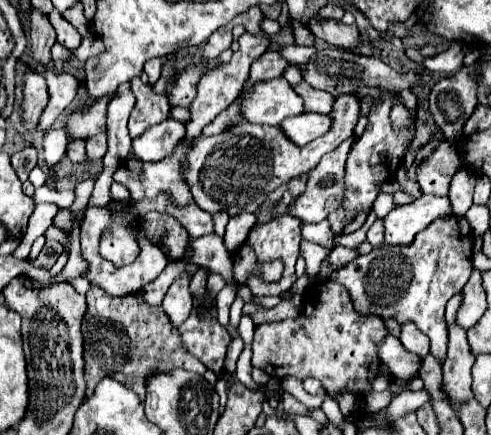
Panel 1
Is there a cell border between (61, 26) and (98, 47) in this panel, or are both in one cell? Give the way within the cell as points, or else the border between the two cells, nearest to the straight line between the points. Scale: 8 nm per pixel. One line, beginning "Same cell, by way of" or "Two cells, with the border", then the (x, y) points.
Two cells, with the border (73, 51), (80, 46), (83, 38)

